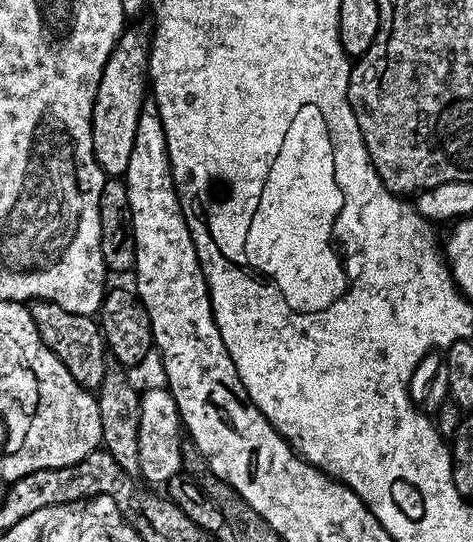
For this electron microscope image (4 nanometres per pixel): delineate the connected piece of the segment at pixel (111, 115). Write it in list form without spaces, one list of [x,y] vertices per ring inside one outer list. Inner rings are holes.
[[[125,29],[116,46],[106,60],[106,68],[102,68],[102,80],[98,80],[98,92],[94,96],[92,109],[92,139],[94,140],[94,156],[104,169],[105,175],[127,175],[130,164],[130,152],[134,152],[134,136],[138,132],[138,120],[144,112],[146,95],[150,90],[148,77],[148,56],[150,53],[150,38],[140,30]]]

